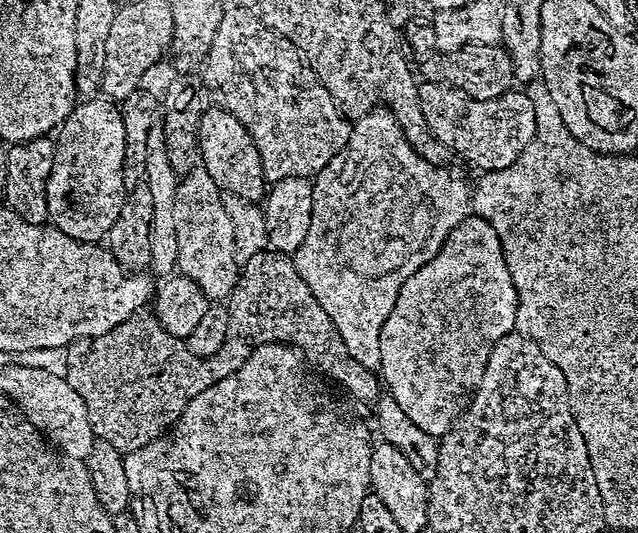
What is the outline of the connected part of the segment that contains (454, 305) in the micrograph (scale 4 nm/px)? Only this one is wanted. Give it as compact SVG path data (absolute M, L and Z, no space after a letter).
M469 217L446 237L438 254L402 285L394 309L390 309L386 325L382 325L379 374L383 386L418 429L433 437L445 435L459 415L468 409L472 396L481 390L490 371L490 353L494 345L515 331L516 290L510 271L506 269L500 238L484 219Z

